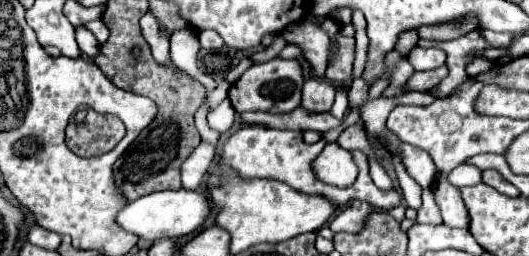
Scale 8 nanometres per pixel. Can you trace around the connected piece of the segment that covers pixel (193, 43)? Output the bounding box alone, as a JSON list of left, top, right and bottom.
[171,29,217,91]

